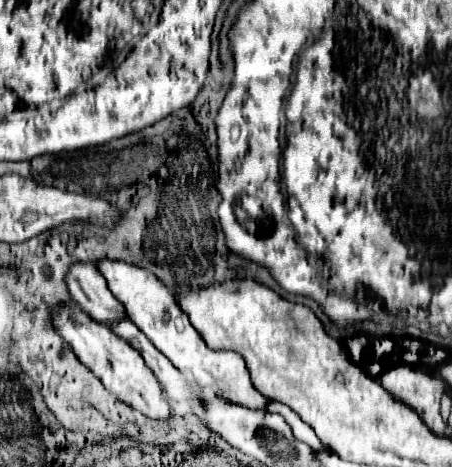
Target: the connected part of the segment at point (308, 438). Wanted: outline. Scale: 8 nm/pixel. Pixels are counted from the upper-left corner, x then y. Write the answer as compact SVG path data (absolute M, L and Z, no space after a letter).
M271 401L271 403L267 403L267 407L265 407L265 409L267 409L267 411L271 411L271 413L279 413L279 415L283 415L283 419L287 419L287 425L291 427L293 435L295 435L299 441L303 441L303 443L311 445L315 451L329 451L325 445L321 445L321 441L317 439L315 431L313 431L307 423L303 423L303 421L299 419L299 415L297 415L295 411L291 411L287 405Z

